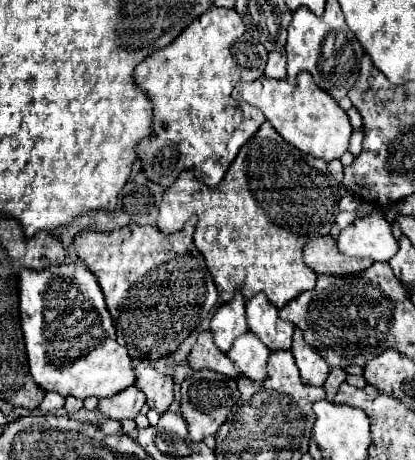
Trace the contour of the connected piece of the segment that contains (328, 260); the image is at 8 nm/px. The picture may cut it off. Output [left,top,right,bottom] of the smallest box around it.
[303,235,373,275]

